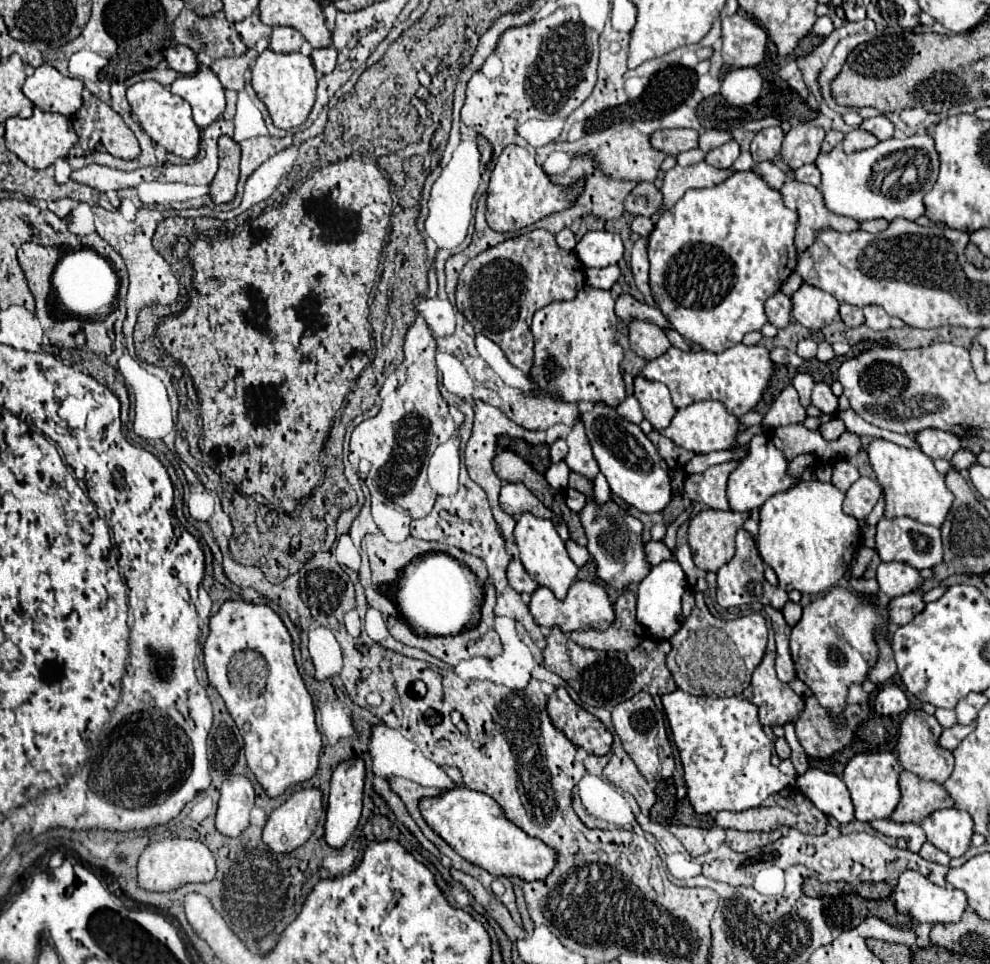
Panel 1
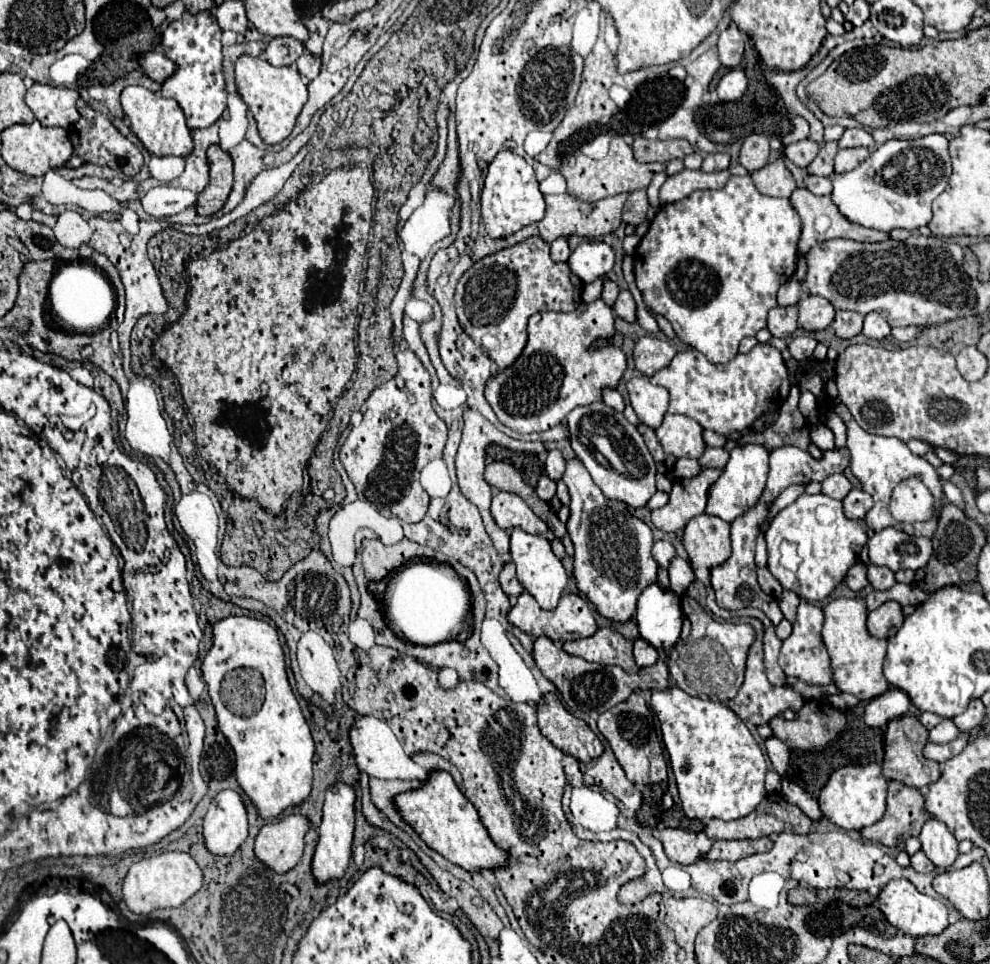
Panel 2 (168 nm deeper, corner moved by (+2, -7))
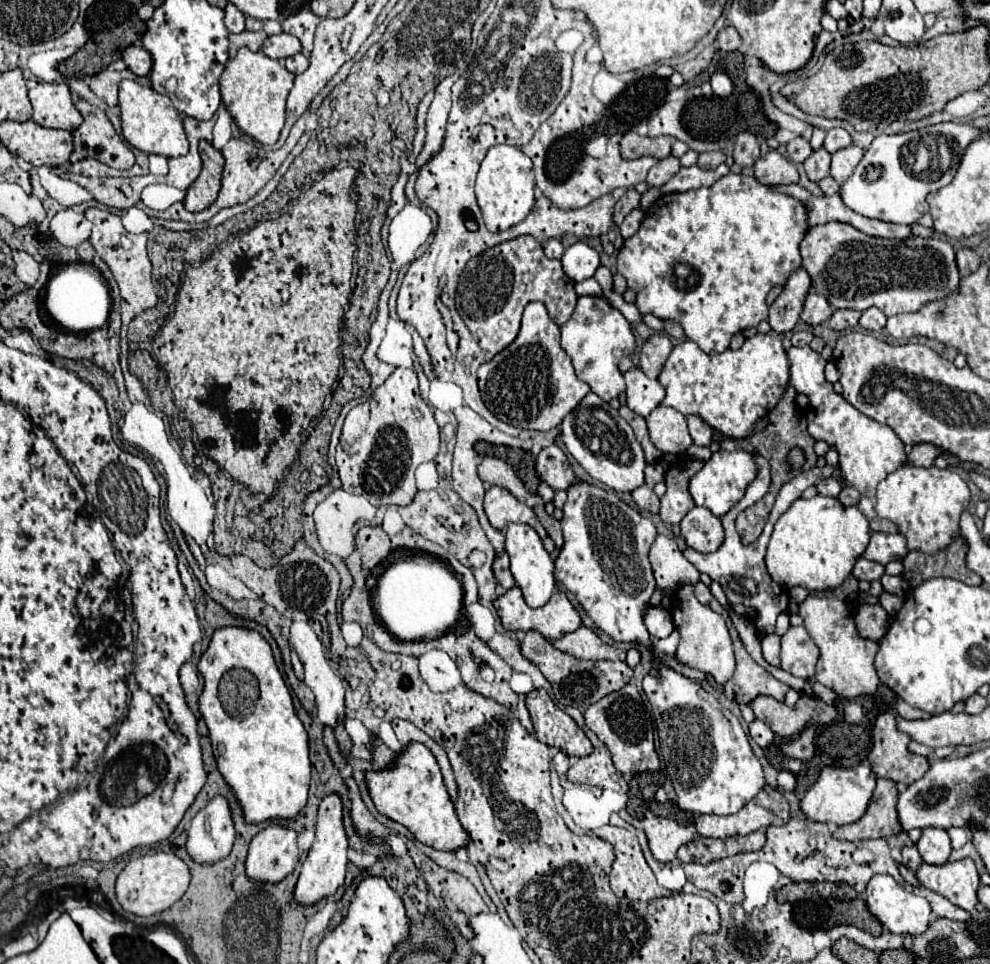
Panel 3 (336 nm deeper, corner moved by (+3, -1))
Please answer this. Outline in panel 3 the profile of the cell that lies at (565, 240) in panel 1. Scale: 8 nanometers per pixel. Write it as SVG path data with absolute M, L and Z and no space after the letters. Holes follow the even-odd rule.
M550 239L550 241L546 241L546 243L544 243L544 253L546 253L546 257L550 257L550 259L560 259L562 253L564 253L564 247L562 247L560 239Z

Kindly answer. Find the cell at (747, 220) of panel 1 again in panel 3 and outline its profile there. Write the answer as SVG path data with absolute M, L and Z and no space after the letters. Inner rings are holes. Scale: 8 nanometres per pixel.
M728 173L726 177L722 177L720 181L716 181L716 185L712 187L700 187L688 193L670 193L670 195L662 195L658 197L644 213L644 221L638 229L636 235L632 235L630 239L624 241L624 249L618 253L618 273L622 277L626 277L628 287L632 291L636 291L636 307L640 313L652 313L660 319L670 319L682 325L686 339L694 341L704 353L708 355L718 355L724 353L730 347L730 339L750 327L756 327L762 319L768 317L768 305L766 305L766 295L774 285L784 285L786 279L802 265L800 259L800 241L808 231L808 221L806 221L806 209L800 201L796 201L794 197L774 191L772 187L766 187L762 183L758 183L754 177L746 177L742 173Z

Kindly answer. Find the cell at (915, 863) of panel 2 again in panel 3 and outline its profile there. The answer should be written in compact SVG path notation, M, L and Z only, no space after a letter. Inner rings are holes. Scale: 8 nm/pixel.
M912 845L912 847L904 847L904 849L902 849L902 863L904 863L912 873L918 871L918 867L920 867L924 861L922 861L922 857L920 857L916 845Z

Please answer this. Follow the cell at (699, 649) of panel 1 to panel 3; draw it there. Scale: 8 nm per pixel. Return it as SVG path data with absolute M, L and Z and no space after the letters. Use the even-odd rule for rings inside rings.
M684 585L674 593L672 617L680 631L680 645L676 651L676 659L688 667L694 667L712 675L716 683L724 685L732 677L736 663L734 663L734 645L732 645L732 639L730 639L730 633L722 615L698 603L694 597L694 587Z

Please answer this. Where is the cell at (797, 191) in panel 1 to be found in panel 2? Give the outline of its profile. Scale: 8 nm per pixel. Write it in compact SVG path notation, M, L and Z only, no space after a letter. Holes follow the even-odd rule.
M795 189L793 195L791 195L791 205L799 211L801 221L803 221L801 239L799 239L799 255L805 255L817 243L823 243L823 241L829 241L829 239L837 239L837 237L855 239L855 241L869 241L869 243L871 241L887 241L889 239L889 233L875 231L875 229L867 229L867 227L861 227L857 223L849 223L849 219L845 219L837 211L837 205L833 203L833 199L829 195L819 197L819 195L813 195L807 189Z

